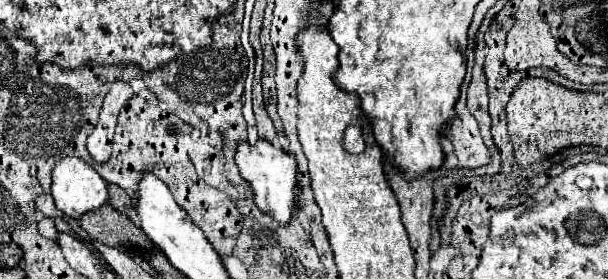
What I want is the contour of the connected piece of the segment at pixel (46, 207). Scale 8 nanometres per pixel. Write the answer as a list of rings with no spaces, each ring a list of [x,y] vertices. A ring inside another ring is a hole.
[[[40,195],[36,199],[36,209],[44,215],[44,217],[50,217],[50,219],[56,219],[56,217],[62,217],[62,213],[56,209],[54,205],[54,199],[52,195]]]

